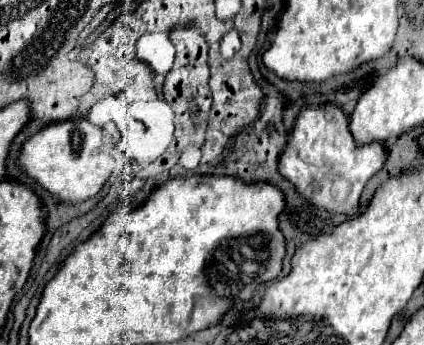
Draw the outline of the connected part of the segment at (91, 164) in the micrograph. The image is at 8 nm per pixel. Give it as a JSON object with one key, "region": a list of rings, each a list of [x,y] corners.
{"region":[[[71,119],[63,123],[53,123],[35,133],[21,151],[19,165],[23,171],[43,185],[49,193],[57,195],[61,201],[79,203],[97,195],[103,183],[111,175],[111,157],[103,149],[103,133],[99,127],[87,119]]]}

